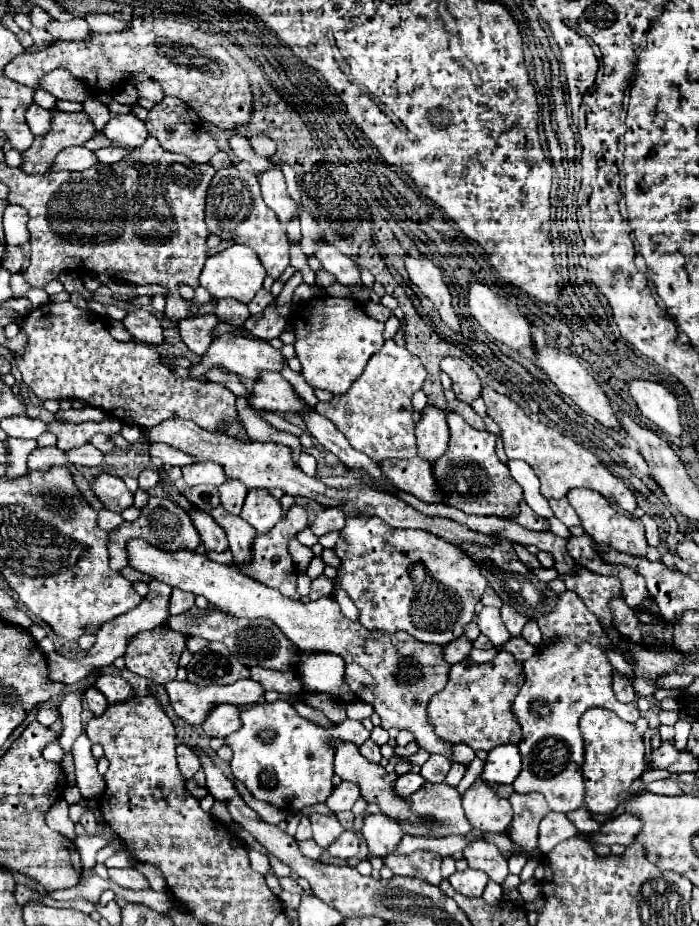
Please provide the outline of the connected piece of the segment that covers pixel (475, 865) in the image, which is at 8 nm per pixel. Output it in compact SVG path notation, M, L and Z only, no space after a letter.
M477 840L477 842L471 842L463 850L463 854L465 854L465 860L469 862L469 868L483 870L497 884L501 884L505 880L505 876L509 874L507 860L501 856L501 852L495 848L495 844Z

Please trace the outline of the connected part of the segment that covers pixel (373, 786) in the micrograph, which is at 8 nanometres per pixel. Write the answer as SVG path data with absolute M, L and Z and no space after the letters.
M335 742L335 744L333 744L333 750L335 750L335 774L337 774L341 780L355 782L355 784L361 788L361 796L363 796L367 802L377 802L377 804L381 806L383 814L387 814L387 816L393 818L393 820L409 820L409 822L417 822L417 820L419 820L419 818L407 808L407 804L405 804L403 800L399 800L397 794L393 792L393 784L395 784L395 778L397 778L395 772L387 772L387 770L381 768L379 764L373 764L373 762L365 760L355 744Z

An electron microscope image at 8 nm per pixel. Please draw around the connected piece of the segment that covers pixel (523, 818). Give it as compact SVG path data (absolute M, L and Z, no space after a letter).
M511 794L509 798L513 806L513 820L507 828L507 836L521 850L521 854L537 848L537 828L545 814L551 808L545 804L541 794Z

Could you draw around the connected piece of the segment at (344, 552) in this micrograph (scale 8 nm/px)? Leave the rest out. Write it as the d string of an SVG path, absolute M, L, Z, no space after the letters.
M347 516L345 528L341 530L335 546L335 554L343 562L337 568L337 580L359 608L359 622L367 630L405 630L417 640L445 646L465 632L465 626L475 618L475 606L481 602L487 588L487 578L477 568L477 562L473 562L473 558L467 556L459 546L453 546L425 530L389 528L375 516Z

